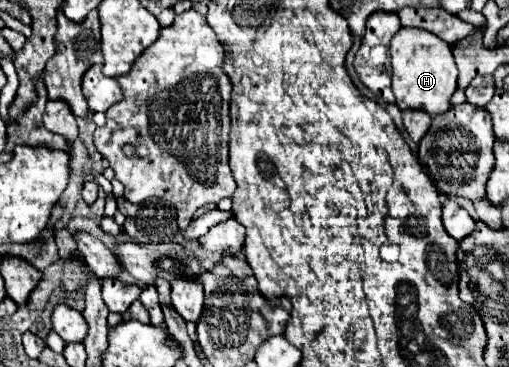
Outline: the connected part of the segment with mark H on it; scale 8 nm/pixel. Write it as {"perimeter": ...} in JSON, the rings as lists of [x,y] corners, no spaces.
{"perimeter":[[[402,26],[390,42],[390,58],[392,58],[392,90],[400,110],[420,108],[436,116],[450,108],[450,96],[456,90],[458,68],[454,64],[452,48],[446,46],[442,38],[422,28],[418,30]]]}

